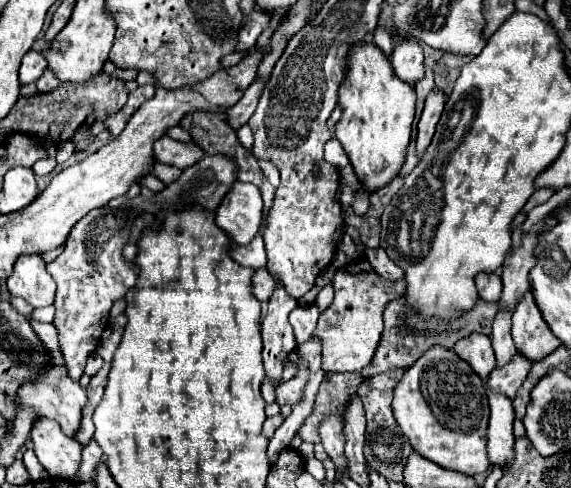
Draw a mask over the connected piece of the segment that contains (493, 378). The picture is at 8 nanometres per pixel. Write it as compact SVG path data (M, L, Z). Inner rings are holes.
M516 354L510 364L490 372L490 378L486 380L486 388L488 390L502 390L502 394L506 394L510 400L514 400L516 390L520 388L526 374L530 372L530 366L532 366L532 362L528 362L526 358Z

